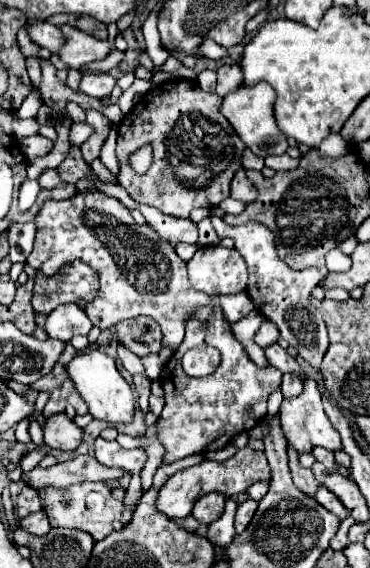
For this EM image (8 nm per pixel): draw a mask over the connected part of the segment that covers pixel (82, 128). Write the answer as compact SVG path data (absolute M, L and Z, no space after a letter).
M75 123L75 125L71 127L69 143L71 143L71 145L83 145L91 133L93 133L93 129L91 129L87 123Z

